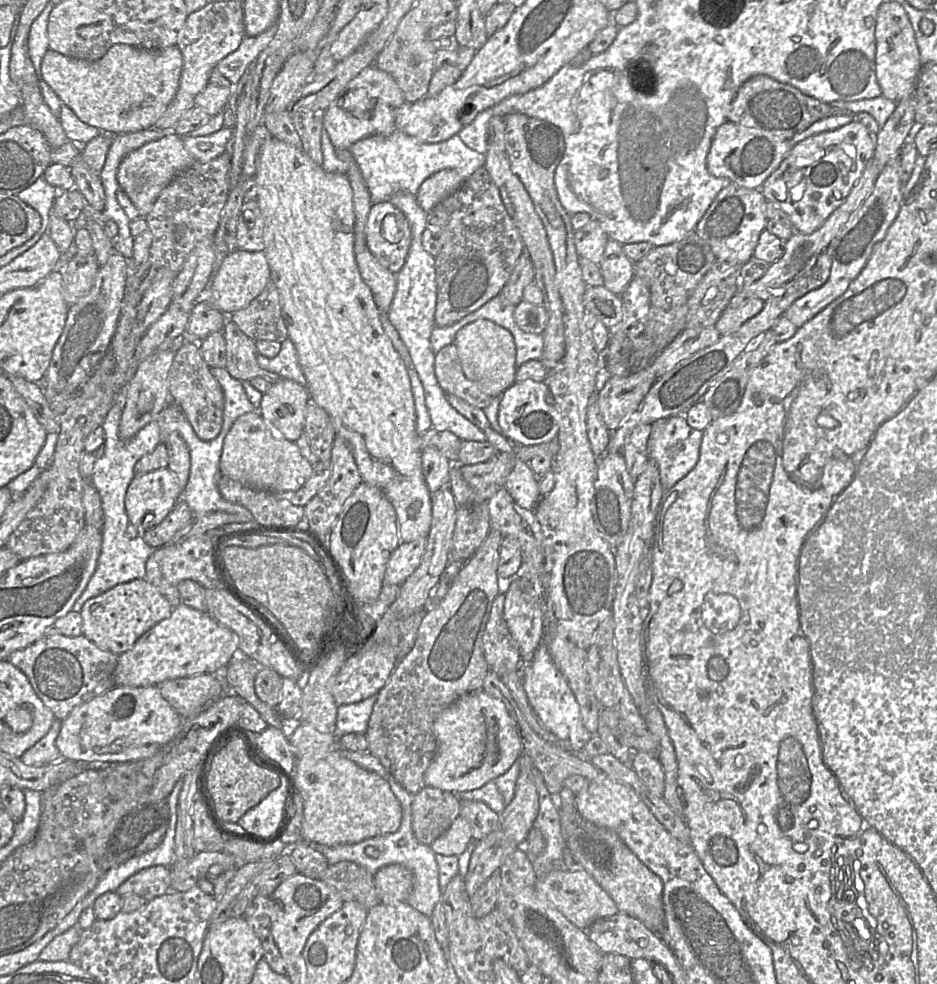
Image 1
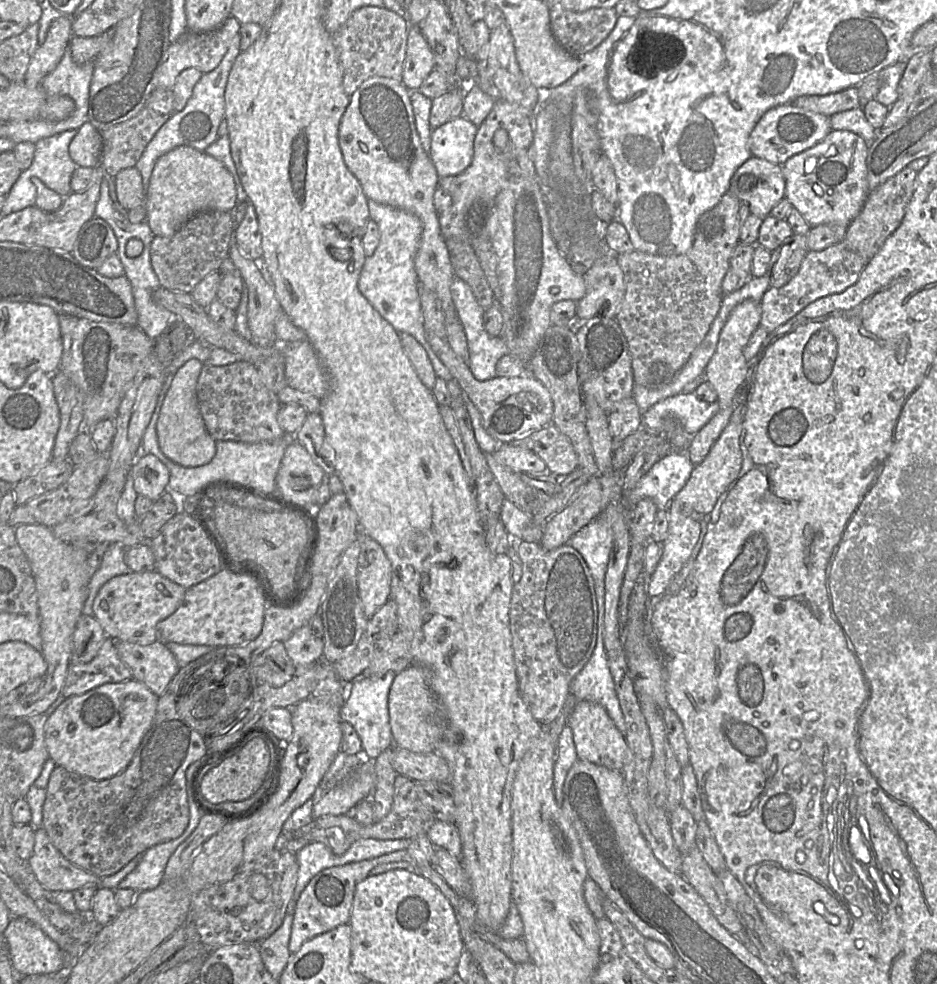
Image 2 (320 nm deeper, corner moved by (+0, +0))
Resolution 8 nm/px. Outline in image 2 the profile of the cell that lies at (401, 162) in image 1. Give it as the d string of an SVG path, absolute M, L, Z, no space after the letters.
M464 115L432 130L430 158L440 178L462 173L471 164L477 126Z

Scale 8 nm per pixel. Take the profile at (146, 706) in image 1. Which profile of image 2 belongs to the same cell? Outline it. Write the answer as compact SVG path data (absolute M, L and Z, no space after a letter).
M135 679L106 683L85 694L66 698L48 716L45 724L45 745L56 765L93 780L110 779L124 771L132 761L156 714L158 696Z

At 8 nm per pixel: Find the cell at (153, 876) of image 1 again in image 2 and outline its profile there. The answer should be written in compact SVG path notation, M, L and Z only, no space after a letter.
M35 828L35 844L27 865L35 875L37 881L49 892L58 891L74 892L85 887L98 887L100 878L68 861L53 845L44 828Z

